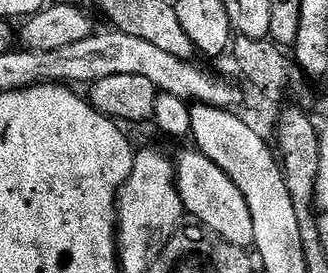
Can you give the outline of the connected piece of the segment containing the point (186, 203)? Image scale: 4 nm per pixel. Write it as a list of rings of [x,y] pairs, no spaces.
[[[191,151],[176,157],[176,180],[183,210],[190,213],[195,222],[201,223],[215,237],[223,237],[235,250],[253,246],[252,215],[248,203],[236,184],[202,153]]]

